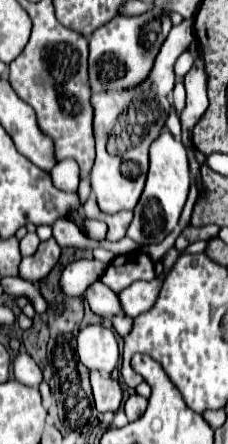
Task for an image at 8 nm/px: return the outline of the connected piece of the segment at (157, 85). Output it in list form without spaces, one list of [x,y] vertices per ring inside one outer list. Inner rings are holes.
[[[184,19],[180,25],[174,25],[168,39],[164,41],[154,69],[148,77],[148,81],[144,81],[142,85],[138,85],[136,89],[128,89],[128,91],[108,91],[108,93],[98,93],[92,95],[92,107],[94,107],[94,137],[96,137],[96,161],[94,167],[90,171],[90,185],[92,191],[96,195],[98,207],[104,213],[114,213],[114,211],[122,211],[122,209],[134,209],[136,201],[140,199],[140,193],[144,189],[144,181],[146,181],[146,173],[148,173],[148,149],[150,143],[160,135],[166,117],[170,113],[170,101],[168,101],[168,93],[172,93],[174,89],[174,61],[188,49],[188,45],[194,39],[194,21],[192,19]],[[110,145],[114,145],[118,149],[118,153],[110,153]]]

